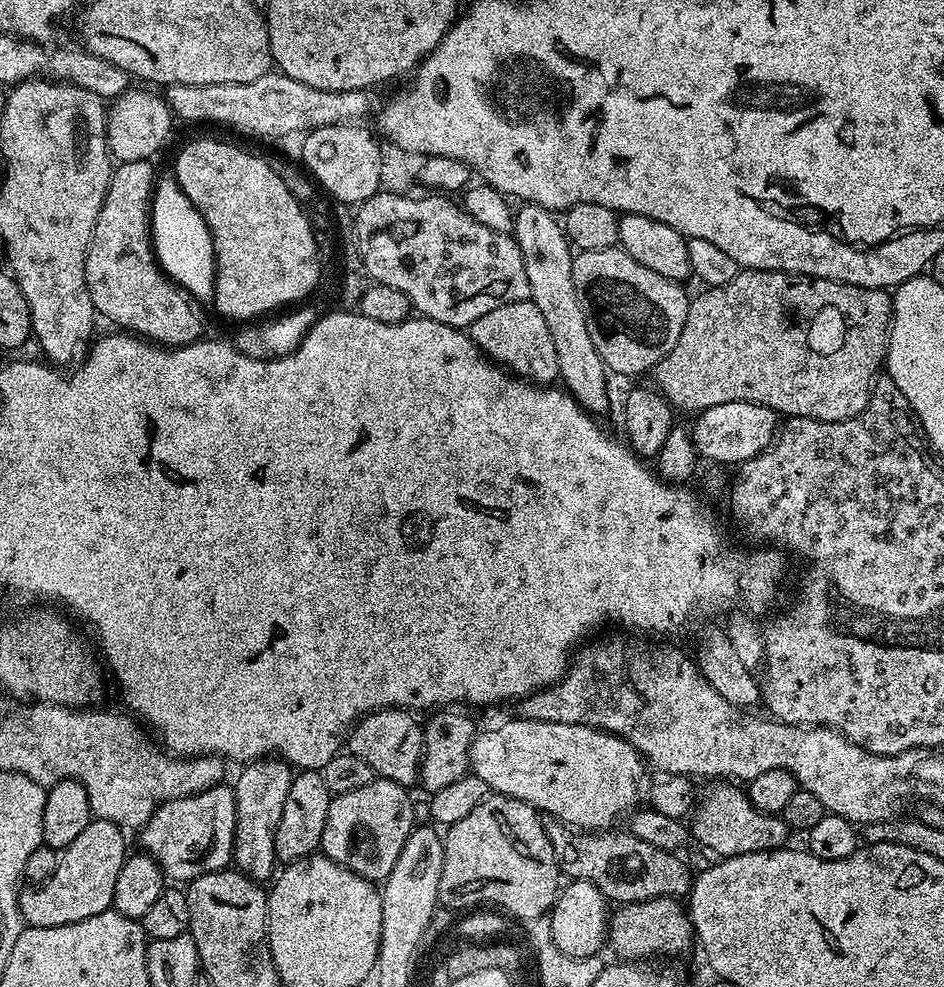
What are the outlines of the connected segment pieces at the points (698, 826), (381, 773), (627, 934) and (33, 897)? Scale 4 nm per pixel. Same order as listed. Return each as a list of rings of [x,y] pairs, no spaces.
[[[716,782],[713,784],[716,785],[701,800],[699,797],[698,803],[695,805],[694,815],[690,820],[690,836],[693,841],[697,840],[702,847],[717,852],[715,855],[720,858],[750,854],[751,852],[767,852],[769,848],[782,848],[789,843],[790,829],[788,825],[779,815],[759,812],[750,802],[747,791],[743,787],[732,782]]]
[[[378,708],[360,717],[346,737],[347,751],[352,752],[362,762],[367,762],[382,780],[393,780],[405,786],[417,783],[420,775],[420,760],[424,756],[424,730],[421,721],[416,721],[411,711],[402,708]]]
[[[663,896],[662,898],[654,898],[653,900],[647,900],[646,902],[638,902],[637,904],[625,904],[623,906],[617,907],[615,911],[611,913],[610,916],[610,927],[606,932],[606,940],[610,945],[612,944],[612,948],[617,952],[619,959],[624,962],[644,962],[649,958],[656,958],[652,956],[676,956],[679,952],[684,952],[687,950],[691,944],[694,944],[694,933],[692,930],[692,920],[689,918],[685,905],[681,903],[679,899],[673,898],[671,896]]]
[[[93,818],[60,852],[60,861],[58,870],[39,886],[28,886],[20,893],[20,919],[30,928],[45,928],[46,926],[70,926],[70,922],[82,922],[86,918],[94,918],[94,914],[102,914],[112,908],[112,899],[114,898],[114,886],[118,882],[118,870],[122,870],[126,857],[130,849],[124,841],[126,836],[125,829],[119,828],[114,822],[106,822]]]

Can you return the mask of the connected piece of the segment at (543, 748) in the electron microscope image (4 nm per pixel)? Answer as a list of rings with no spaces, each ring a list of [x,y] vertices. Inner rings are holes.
[[[523,718],[515,719],[516,720],[508,720],[505,724],[498,725],[497,728],[488,728],[485,732],[484,729],[477,731],[474,742],[470,746],[468,763],[470,765],[471,775],[473,777],[476,775],[477,778],[488,787],[488,790],[491,790],[497,796],[509,796],[515,800],[526,802],[530,807],[536,809],[537,812],[544,816],[552,816],[564,824],[571,824],[573,828],[586,832],[602,832],[611,829],[613,825],[615,825],[612,823],[614,823],[619,816],[621,816],[621,818],[627,817],[629,813],[637,807],[636,799],[638,799],[639,796],[641,799],[642,785],[646,780],[646,772],[644,776],[646,761],[638,749],[630,746],[630,742],[626,742],[621,736],[615,736],[613,732],[602,732],[590,726],[578,726],[577,724],[567,724],[566,722],[542,722],[541,720],[525,720]]]

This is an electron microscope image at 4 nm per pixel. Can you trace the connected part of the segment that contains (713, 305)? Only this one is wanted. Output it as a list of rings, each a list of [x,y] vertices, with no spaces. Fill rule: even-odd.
[[[750,268],[742,270],[730,282],[726,282],[726,286],[714,286],[713,288],[705,287],[704,292],[700,292],[697,296],[693,295],[688,302],[688,313],[686,314],[686,326],[682,326],[682,334],[678,338],[678,342],[674,346],[674,350],[670,350],[670,354],[666,354],[666,358],[662,358],[662,362],[658,362],[654,369],[655,387],[668,399],[668,403],[673,409],[684,412],[692,412],[691,414],[699,414],[705,412],[710,406],[722,406],[722,402],[754,402],[761,404],[767,408],[772,408],[784,418],[800,416],[804,420],[821,420],[822,422],[842,422],[846,418],[854,418],[858,414],[864,412],[864,408],[868,404],[868,399],[872,396],[872,385],[881,371],[882,365],[886,360],[888,350],[888,334],[892,327],[892,298],[891,295],[883,288],[863,288],[857,284],[839,284],[837,280],[827,280],[826,278],[818,278],[817,276],[799,276],[797,272],[767,272],[764,268]]]

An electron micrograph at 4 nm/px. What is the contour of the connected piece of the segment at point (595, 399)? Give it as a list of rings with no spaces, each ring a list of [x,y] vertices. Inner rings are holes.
[[[527,202],[521,203],[519,207],[514,212],[514,239],[518,250],[522,250],[526,278],[530,278],[530,298],[534,306],[542,310],[542,319],[550,330],[550,338],[554,338],[559,379],[584,409],[601,414],[608,408],[610,373],[594,346],[594,338],[590,338],[590,330],[586,330],[586,314],[582,314],[582,306],[574,290],[574,245],[568,239],[563,223],[548,209]]]

